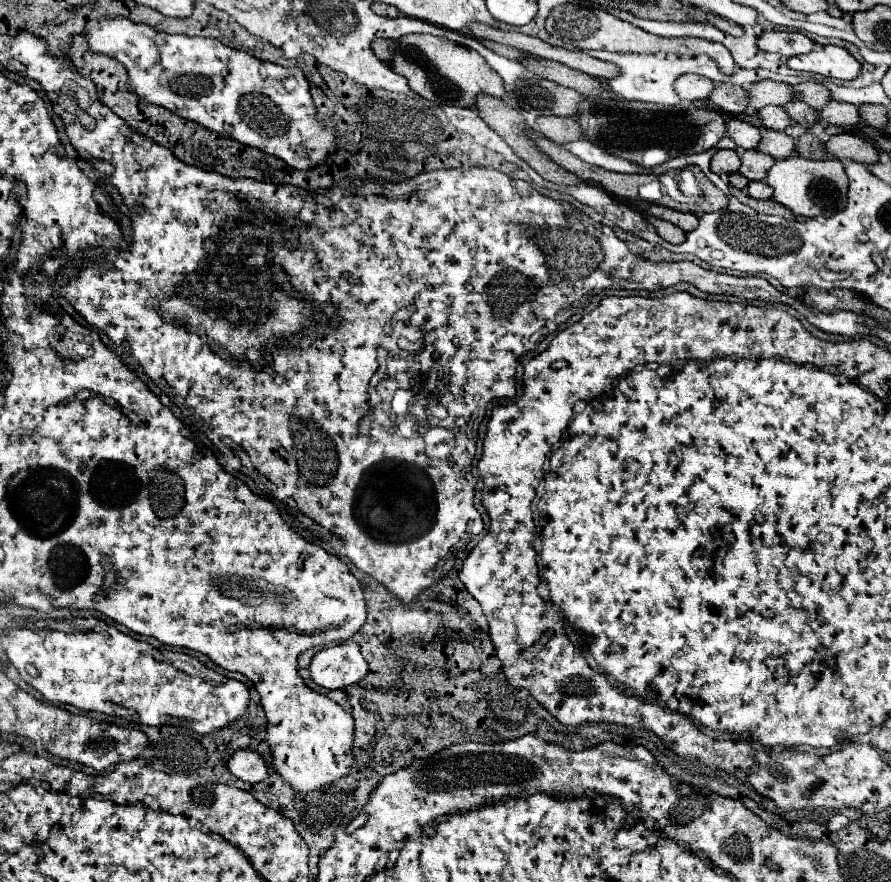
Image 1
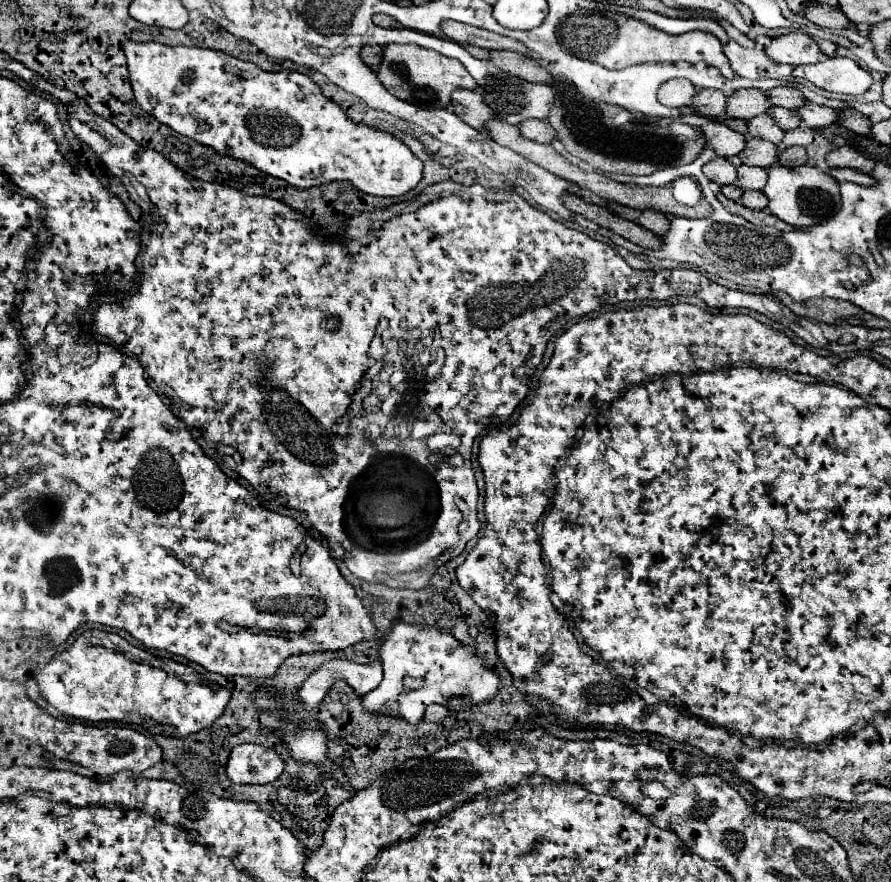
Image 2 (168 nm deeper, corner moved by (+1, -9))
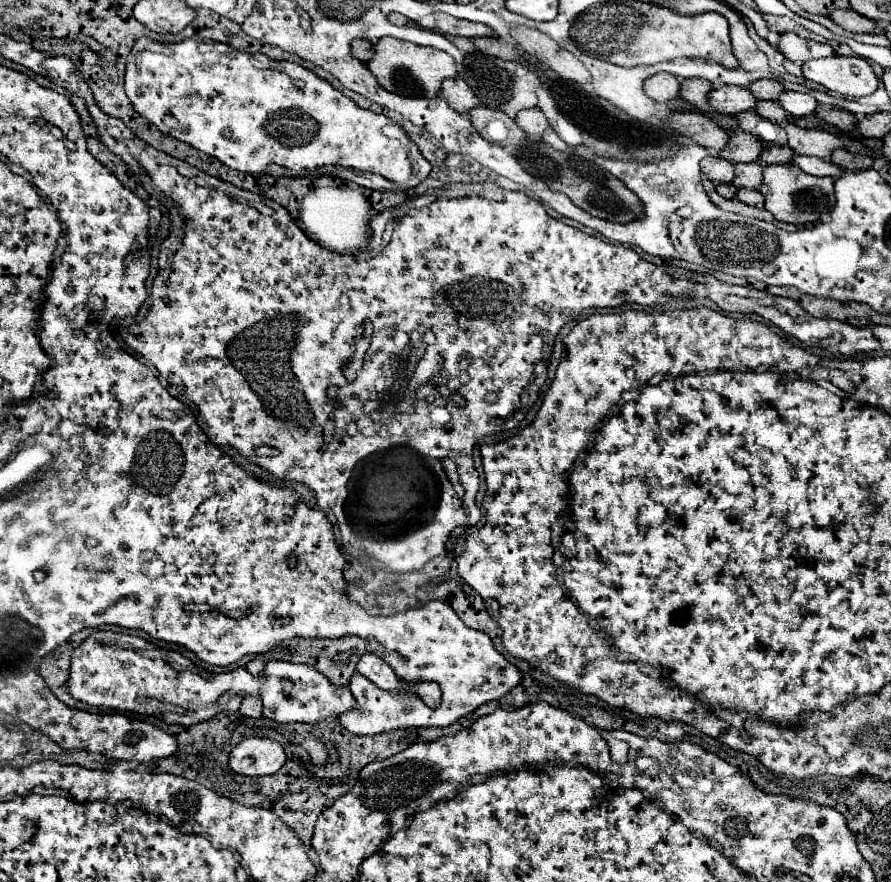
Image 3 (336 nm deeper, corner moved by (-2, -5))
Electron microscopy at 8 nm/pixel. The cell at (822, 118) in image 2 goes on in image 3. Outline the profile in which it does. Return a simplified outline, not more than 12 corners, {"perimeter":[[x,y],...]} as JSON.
{"perimeter":[[785,91],[783,109],[795,117],[811,115],[817,101],[809,93]]}

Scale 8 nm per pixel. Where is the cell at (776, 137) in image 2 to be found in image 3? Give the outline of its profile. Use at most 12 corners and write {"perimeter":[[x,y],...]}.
{"perimeter":[[755,111],[739,113],[743,131],[757,135],[757,123],[761,121]]}

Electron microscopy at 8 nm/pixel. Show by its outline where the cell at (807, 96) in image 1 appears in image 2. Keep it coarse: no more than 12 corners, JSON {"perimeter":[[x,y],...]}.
{"perimeter":[[774,87],[766,91],[772,105],[798,109],[806,103],[794,87]]}

